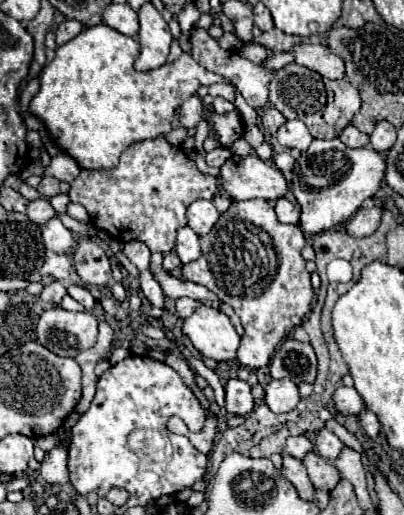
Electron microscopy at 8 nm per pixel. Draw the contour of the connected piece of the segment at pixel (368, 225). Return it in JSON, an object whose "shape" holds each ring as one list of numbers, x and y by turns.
{"shape":[[372,206,372,208,360,208,352,220,346,224,346,232,350,236,370,236,372,232,376,232,378,222,382,216,382,208,380,206]]}

